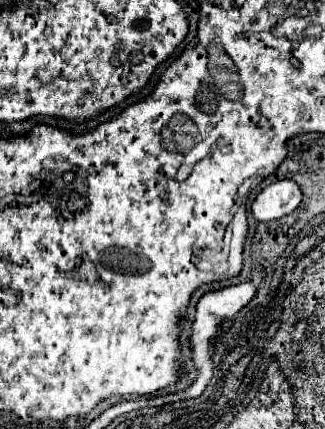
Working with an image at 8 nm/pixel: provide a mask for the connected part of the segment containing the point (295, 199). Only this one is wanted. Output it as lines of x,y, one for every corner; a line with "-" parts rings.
278,180
266,186
252,202
252,214
256,220
276,220
298,208
302,200
300,188
292,180

